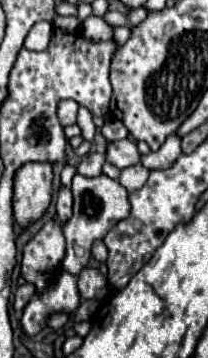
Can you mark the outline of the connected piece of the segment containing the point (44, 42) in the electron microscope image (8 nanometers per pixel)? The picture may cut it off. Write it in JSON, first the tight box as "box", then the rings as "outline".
{"box":[24,21,52,51],"outline":[[[48,21],[36,23],[24,39],[24,47],[30,51],[44,51],[52,37],[52,25]]]}

